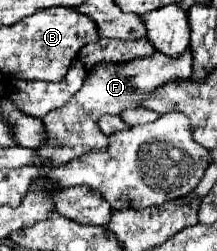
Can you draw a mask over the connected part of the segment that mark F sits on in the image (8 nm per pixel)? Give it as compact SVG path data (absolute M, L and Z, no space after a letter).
M186 49L178 59L166 57L164 53L152 53L150 57L136 57L132 61L126 61L122 65L98 65L88 71L84 85L80 87L80 93L68 101L68 105L48 113L48 117L42 117L42 123L46 127L48 141L36 149L40 157L48 157L52 161L52 167L66 165L72 159L82 157L88 151L104 151L108 137L100 131L98 121L102 115L120 115L124 109L140 107L142 101L146 101L146 95L156 91L160 85L166 85L168 81L188 79L192 73L192 53Z

